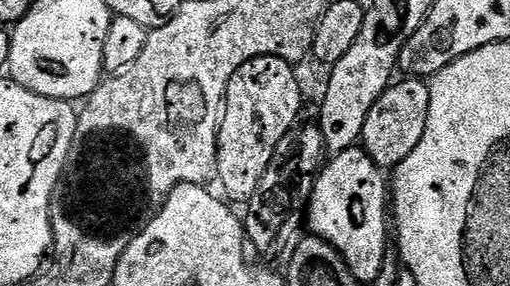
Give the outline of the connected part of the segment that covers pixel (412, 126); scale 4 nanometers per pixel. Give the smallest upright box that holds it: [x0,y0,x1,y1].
[360,79,430,171]

